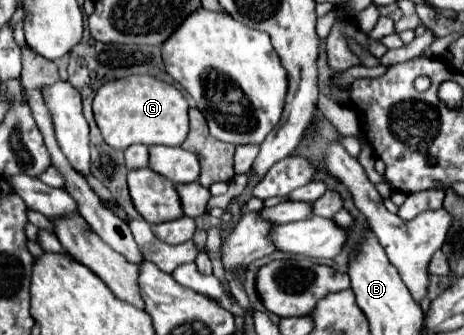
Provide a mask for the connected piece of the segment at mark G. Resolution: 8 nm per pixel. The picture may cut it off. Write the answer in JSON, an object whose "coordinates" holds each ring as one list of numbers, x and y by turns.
{"coordinates":[[130,75,106,81,94,97,94,119,104,141,114,149,126,149,134,143,178,147,188,133,188,101,170,83,150,75]]}

